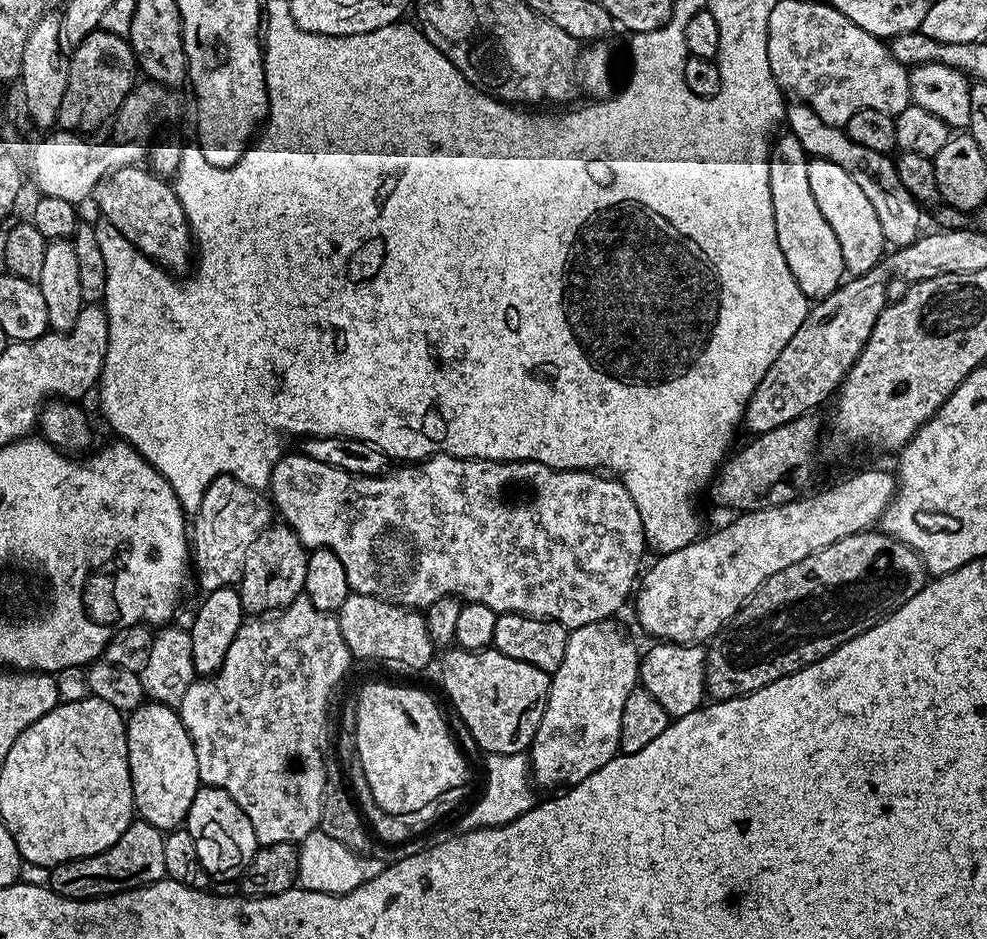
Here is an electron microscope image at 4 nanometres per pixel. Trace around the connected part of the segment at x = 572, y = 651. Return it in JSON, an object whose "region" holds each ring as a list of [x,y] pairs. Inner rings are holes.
{"region":[[[611,619],[599,620],[590,626],[569,631],[566,654],[562,658],[562,666],[551,673],[552,688],[548,692],[546,710],[530,749],[530,775],[539,787],[541,784],[544,788],[560,790],[582,782],[582,778],[590,778],[594,770],[606,766],[606,762],[620,752],[622,706],[626,706],[626,698],[630,698],[632,691],[638,687],[641,653],[638,648],[636,652],[627,634],[612,623],[616,622]]]}

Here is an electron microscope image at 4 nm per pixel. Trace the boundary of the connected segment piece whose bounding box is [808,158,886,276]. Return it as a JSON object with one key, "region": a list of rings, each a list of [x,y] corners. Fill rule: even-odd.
{"region":[[[809,159],[810,191],[818,202],[818,210],[830,222],[830,230],[838,234],[838,246],[842,246],[842,258],[845,269],[852,276],[861,276],[869,272],[886,255],[886,243],[882,234],[881,223],[866,198],[865,191],[854,182],[846,170],[834,162],[824,159]]]}

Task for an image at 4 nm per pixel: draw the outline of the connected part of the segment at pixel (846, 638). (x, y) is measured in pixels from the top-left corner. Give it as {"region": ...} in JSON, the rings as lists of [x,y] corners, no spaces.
{"region":[[[879,530],[850,534],[850,538],[838,538],[838,542],[830,542],[830,546],[822,546],[822,550],[814,550],[814,554],[806,554],[806,558],[802,558],[802,562],[794,562],[794,566],[786,566],[786,570],[778,570],[778,574],[766,578],[764,585],[712,637],[706,648],[707,695],[713,701],[729,700],[730,698],[745,696],[754,690],[762,690],[762,686],[770,686],[770,682],[778,682],[778,678],[786,678],[790,674],[794,674],[798,670],[802,670],[822,658],[826,658],[831,652],[838,650],[838,646],[842,646],[846,642],[850,642],[850,638],[854,638],[858,634],[870,630],[875,624],[886,619],[894,610],[898,610],[903,604],[910,602],[910,598],[914,598],[914,594],[918,594],[918,590],[922,590],[925,583],[926,569],[920,560],[919,554],[910,546],[898,542],[894,537],[887,536],[886,533]]]}

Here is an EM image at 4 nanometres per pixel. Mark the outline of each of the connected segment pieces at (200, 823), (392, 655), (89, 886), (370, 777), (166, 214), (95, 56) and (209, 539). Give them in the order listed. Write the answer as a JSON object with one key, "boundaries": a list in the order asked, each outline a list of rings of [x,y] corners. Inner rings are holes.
{"boundaries":[[[[200,787],[194,794],[194,802],[190,802],[186,827],[190,838],[194,838],[198,862],[202,862],[209,877],[235,881],[250,866],[258,847],[254,826],[250,826],[250,818],[242,814],[242,806],[226,790]]],[[[352,592],[342,602],[338,613],[342,638],[351,650],[353,657],[360,660],[381,660],[384,664],[401,664],[404,668],[424,668],[432,660],[434,647],[430,634],[427,632],[427,622],[415,608],[403,608],[400,604],[391,604],[373,596],[363,596]]],[[[133,819],[132,824],[126,826],[122,838],[118,838],[114,846],[102,850],[102,854],[55,864],[49,871],[47,887],[54,894],[71,900],[95,900],[98,896],[114,896],[130,888],[145,888],[165,879],[164,838],[165,833],[150,826],[150,822]]],[[[368,684],[355,697],[357,732],[354,750],[362,762],[370,794],[382,810],[390,814],[414,814],[435,800],[447,796],[450,790],[463,789],[468,780],[468,764],[440,713],[440,708],[420,688],[403,688],[400,684]]],[[[144,166],[120,168],[101,178],[92,191],[90,200],[91,203],[96,203],[99,215],[110,221],[118,234],[125,236],[155,264],[167,268],[173,274],[189,271],[194,260],[192,229],[188,226],[188,219],[175,187],[165,177],[156,175]]],[[[97,30],[91,32],[82,43],[75,45],[68,65],[66,94],[62,94],[60,106],[61,129],[80,134],[91,133],[91,128],[104,124],[119,113],[122,102],[138,83],[136,56],[123,35]]],[[[219,475],[212,481],[203,492],[202,505],[194,513],[190,528],[192,564],[203,593],[239,585],[246,550],[273,518],[271,501],[261,489],[247,487],[232,475]]]]}

